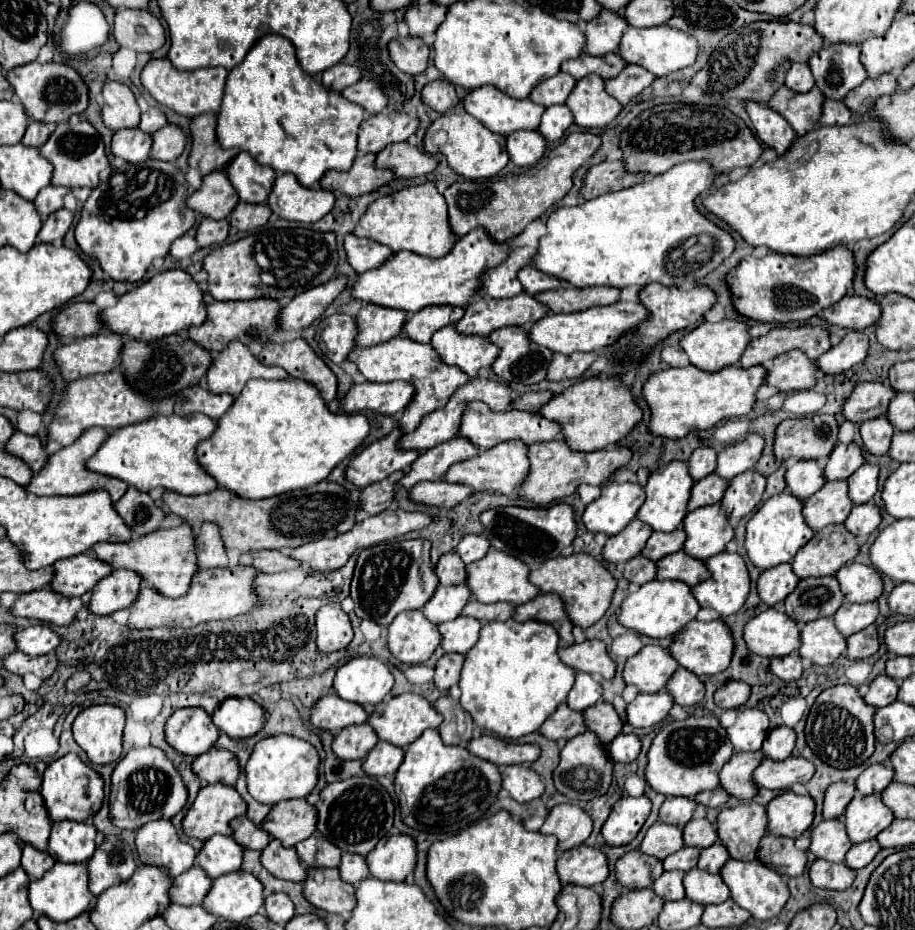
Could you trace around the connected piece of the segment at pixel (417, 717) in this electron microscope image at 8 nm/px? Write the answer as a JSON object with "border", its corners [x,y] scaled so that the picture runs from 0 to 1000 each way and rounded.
{"border":[[[459,746],[431,748],[426,755],[415,755],[402,772],[415,796],[444,804],[463,785],[479,783],[483,770]]]}

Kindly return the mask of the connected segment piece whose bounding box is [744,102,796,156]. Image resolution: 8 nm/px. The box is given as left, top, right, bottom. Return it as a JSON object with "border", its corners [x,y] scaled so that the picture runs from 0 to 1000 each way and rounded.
{"border":[[[820,110],[813,114],[815,114],[815,120],[817,120],[817,125],[826,138],[826,146],[839,159],[846,159],[850,163],[850,168],[861,163],[861,159],[870,151],[870,142],[863,138],[863,133],[859,133],[859,129],[855,129],[855,125],[842,120],[837,116],[837,112]]]}

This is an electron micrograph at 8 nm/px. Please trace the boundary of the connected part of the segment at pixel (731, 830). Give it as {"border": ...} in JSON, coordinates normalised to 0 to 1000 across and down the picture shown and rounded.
{"border":[[[813,862],[785,875],[785,899],[800,923],[824,925],[833,899],[839,895],[837,869]]]}

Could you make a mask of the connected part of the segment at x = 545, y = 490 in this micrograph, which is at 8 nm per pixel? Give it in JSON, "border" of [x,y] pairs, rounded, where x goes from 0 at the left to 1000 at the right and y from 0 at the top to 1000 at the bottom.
{"border":[[[616,473],[605,475],[592,475],[592,477],[579,477],[577,480],[577,495],[579,495],[579,508],[575,516],[566,523],[564,533],[573,535],[575,540],[584,540],[588,544],[597,544],[601,540],[614,538],[634,520],[660,520],[675,503],[684,501],[691,486],[686,482],[667,482],[667,484],[651,484],[651,486],[625,486]]]}

